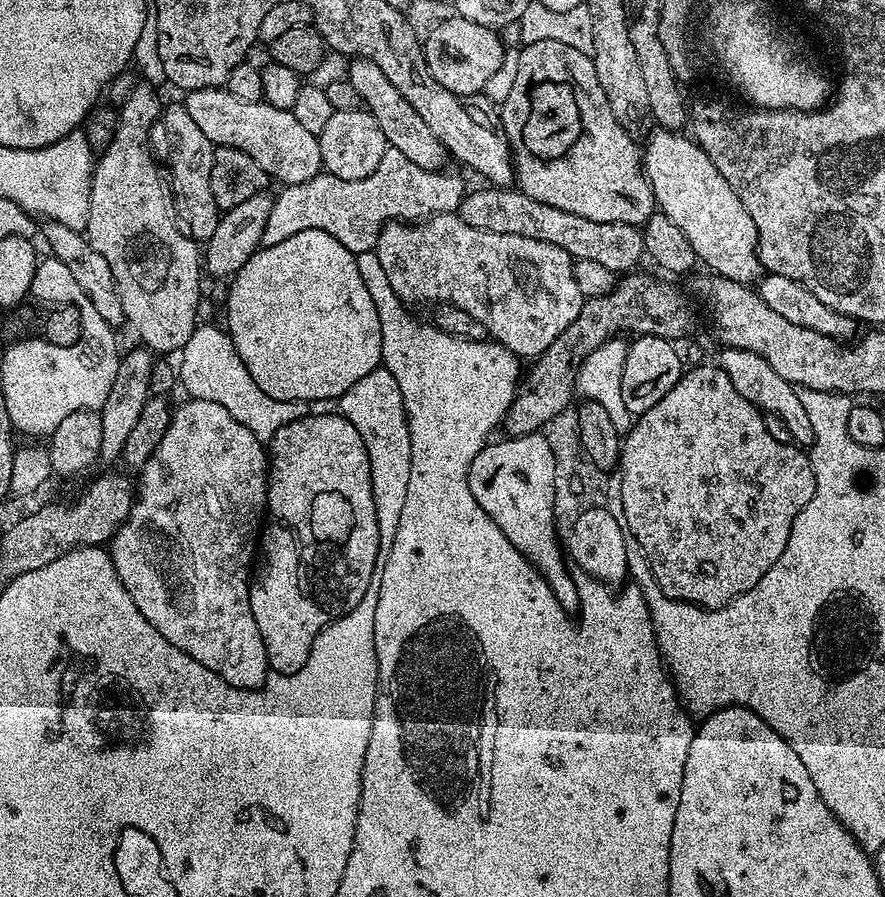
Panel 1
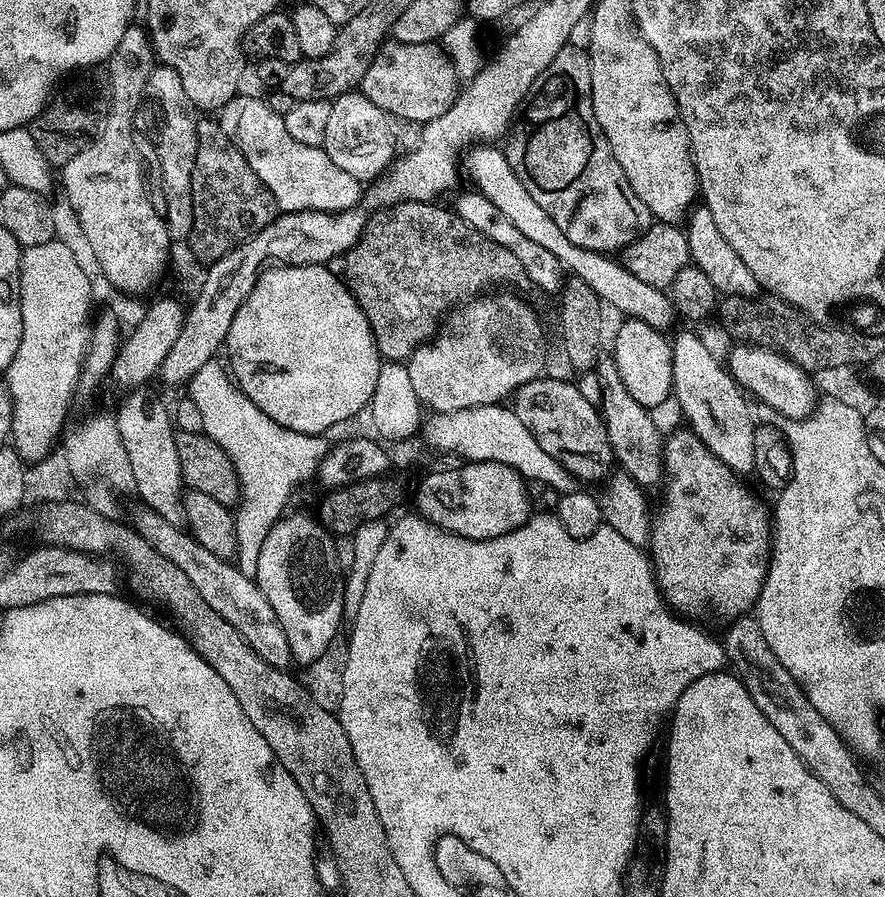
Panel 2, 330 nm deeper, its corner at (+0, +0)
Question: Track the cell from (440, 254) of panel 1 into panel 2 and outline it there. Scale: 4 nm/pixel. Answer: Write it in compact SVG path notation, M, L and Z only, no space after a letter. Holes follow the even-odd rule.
M488 300L480 303L474 302L467 307L476 320L470 321L457 336L448 336L441 344L430 342L416 350L406 361L414 394L418 394L421 405L433 413L500 404L507 401L524 383L530 383L543 373L546 343L533 312L518 302Z

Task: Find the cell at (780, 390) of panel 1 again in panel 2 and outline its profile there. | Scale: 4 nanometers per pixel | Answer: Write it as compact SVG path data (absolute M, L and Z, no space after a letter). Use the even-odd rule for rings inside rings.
M496 146L469 147L466 152L468 157L465 160L463 157L463 167L464 164L468 167L468 176L476 183L473 184L475 191L490 198L490 202L494 202L494 206L498 206L498 210L502 210L502 214L506 214L506 218L510 218L510 222L514 222L514 226L518 226L518 230L526 234L526 238L538 242L538 246L545 250L550 250L550 254L558 258L565 273L582 278L609 309L617 308L621 317L645 320L654 328L668 330L672 316L674 317L671 295L663 288L650 286L650 282L642 282L642 278L638 278L623 263L618 264L614 261L617 259L611 255L574 246L574 242L570 242L570 238L566 238L566 234L558 230L558 222L554 222L554 218L550 218L550 214L546 214L546 210L542 210L542 206L534 202L534 198L530 198L526 186L520 181L519 172L510 166L507 155L501 149L499 152L492 147Z

